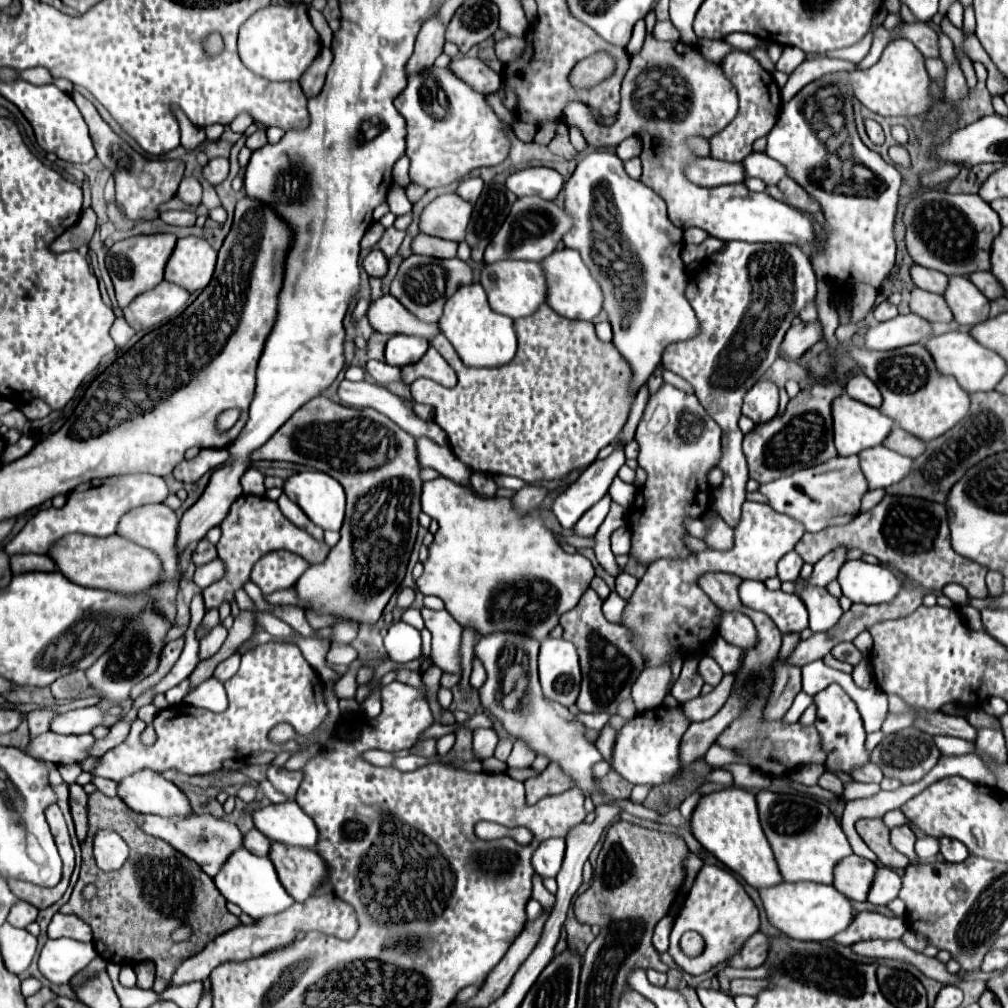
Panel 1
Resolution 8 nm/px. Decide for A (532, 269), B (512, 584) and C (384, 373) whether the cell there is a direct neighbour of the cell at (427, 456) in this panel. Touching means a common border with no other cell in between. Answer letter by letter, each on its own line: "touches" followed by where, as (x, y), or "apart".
A: apart
B: touches (453, 480)
C: apart

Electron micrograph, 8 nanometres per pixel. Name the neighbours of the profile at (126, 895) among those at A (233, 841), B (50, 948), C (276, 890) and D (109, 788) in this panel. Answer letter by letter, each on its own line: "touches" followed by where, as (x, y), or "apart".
A: touches (171, 846)
B: touches (94, 947)
C: touches (218, 890)
D: touches (106, 794)

